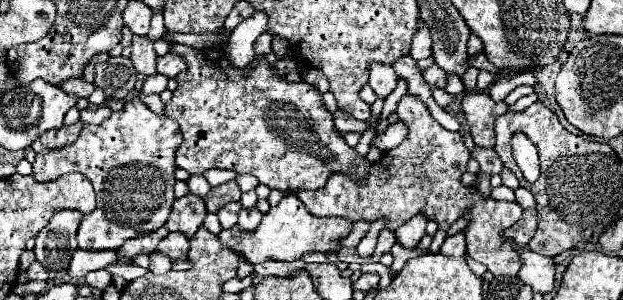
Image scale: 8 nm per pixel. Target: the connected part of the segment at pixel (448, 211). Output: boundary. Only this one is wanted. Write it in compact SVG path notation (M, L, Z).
M404 95L402 101L398 103L396 115L408 127L408 135L398 147L384 151L382 157L368 167L366 181L354 181L342 173L334 173L334 175L330 175L330 179L326 181L326 185L322 189L316 189L312 193L304 193L304 191L288 191L288 193L294 193L314 217L334 217L332 211L336 207L336 201L340 199L340 207L342 207L342 211L346 211L346 215L342 215L342 217L346 217L350 221L358 221L358 217L362 219L362 215L364 215L364 221L370 221L370 223L376 219L384 219L386 221L384 227L392 229L392 231L418 213L426 215L426 219L436 221L440 229L448 231L448 227L454 221L458 221L460 217L464 217L468 213L470 215L468 217L468 253L470 253L470 257L488 265L488 271L492 271L496 277L498 275L516 275L520 269L520 253L516 251L516 245L510 243L502 233L522 217L522 207L518 203L506 203L506 201L496 201L492 197L482 197L478 191L472 191L470 187L460 183L460 177L466 171L466 161L470 159L470 151L464 147L460 133L450 133L432 119L428 107L422 103L420 97Z

